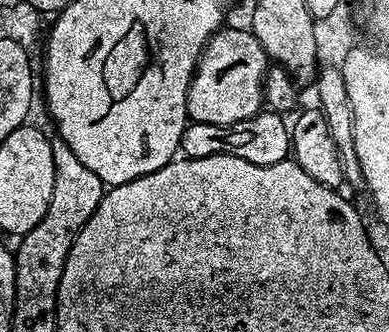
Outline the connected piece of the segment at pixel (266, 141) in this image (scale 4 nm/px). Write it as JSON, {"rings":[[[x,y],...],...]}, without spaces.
{"rings":[[[263,109],[258,114],[248,117],[244,121],[236,121],[232,125],[208,125],[207,123],[187,122],[180,151],[185,158],[199,159],[200,157],[212,157],[213,155],[231,155],[240,157],[244,161],[252,161],[252,165],[276,165],[284,161],[292,151],[292,131],[285,123],[283,116],[277,111]]]}

